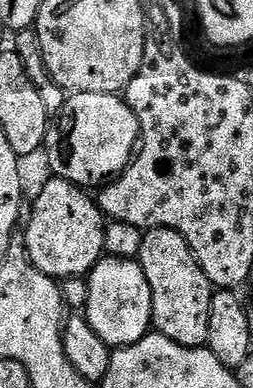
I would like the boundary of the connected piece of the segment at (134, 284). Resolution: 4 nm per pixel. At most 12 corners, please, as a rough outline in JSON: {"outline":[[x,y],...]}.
{"outline":[[103,257],[84,318],[111,347],[152,327],[152,289],[133,259]]}

